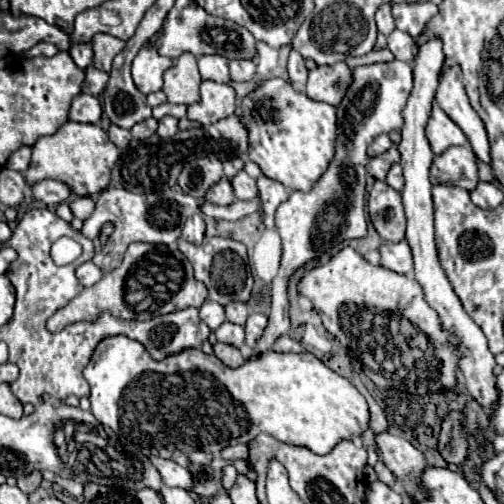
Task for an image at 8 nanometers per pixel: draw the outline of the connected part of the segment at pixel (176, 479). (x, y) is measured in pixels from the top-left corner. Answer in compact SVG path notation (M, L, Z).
M150 455L152 465L160 471L164 483L168 487L182 487L182 489L190 489L198 479L194 479L186 467L180 467L178 463L174 463L172 459L162 459L162 457L154 457Z

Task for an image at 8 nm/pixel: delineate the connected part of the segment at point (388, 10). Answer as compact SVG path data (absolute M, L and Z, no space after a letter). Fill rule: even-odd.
M382 3L378 7L376 25L378 25L378 31L384 35L390 35L394 31L394 17L392 17L392 5L390 3Z

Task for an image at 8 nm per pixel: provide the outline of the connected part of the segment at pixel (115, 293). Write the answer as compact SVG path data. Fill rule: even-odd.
M132 243L124 253L122 263L114 271L104 273L104 277L96 285L86 287L82 293L70 299L64 307L60 307L46 321L46 329L50 333L56 333L70 323L96 319L100 311L110 311L114 317L120 317L120 319L144 321L164 313L172 313L176 309L186 309L186 307L198 309L202 307L206 299L208 299L206 285L194 281L190 261L178 249L170 251L166 245Z

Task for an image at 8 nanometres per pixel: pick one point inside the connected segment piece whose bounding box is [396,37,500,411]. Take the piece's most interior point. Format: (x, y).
(477, 364)

